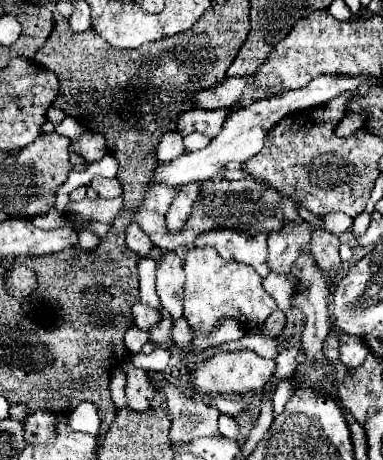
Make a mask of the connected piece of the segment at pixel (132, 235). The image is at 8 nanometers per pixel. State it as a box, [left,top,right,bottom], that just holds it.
[126,223,154,257]

